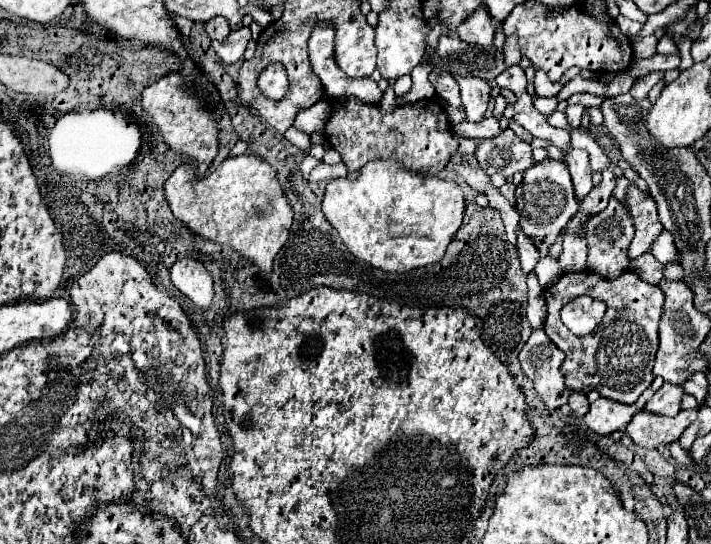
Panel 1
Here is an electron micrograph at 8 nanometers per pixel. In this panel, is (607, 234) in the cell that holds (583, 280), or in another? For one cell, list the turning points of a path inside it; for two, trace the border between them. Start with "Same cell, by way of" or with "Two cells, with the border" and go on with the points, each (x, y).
Two cells, with the border (586, 268), (604, 278), (619, 277), (619, 275), (628, 270)

